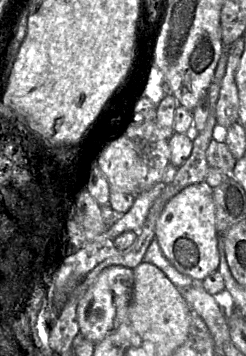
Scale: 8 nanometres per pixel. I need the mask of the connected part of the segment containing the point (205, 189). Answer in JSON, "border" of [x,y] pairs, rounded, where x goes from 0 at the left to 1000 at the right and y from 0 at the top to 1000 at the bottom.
{"border":[[[833,508],[748,528],[679,567],[630,635],[630,671],[671,725],[793,789],[825,789],[890,750],[862,534]]]}

